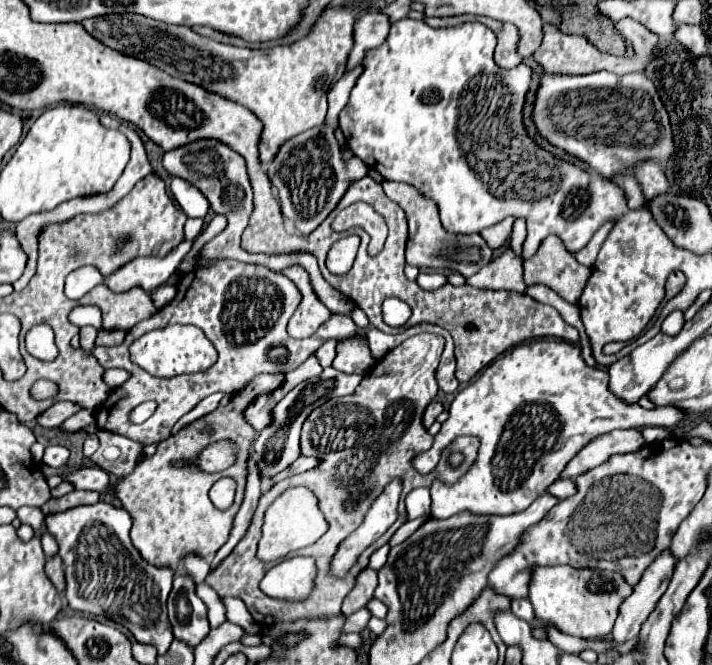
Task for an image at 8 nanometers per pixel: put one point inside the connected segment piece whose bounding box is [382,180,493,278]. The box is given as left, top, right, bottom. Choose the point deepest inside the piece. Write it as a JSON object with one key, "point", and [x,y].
{"point":[427,247]}

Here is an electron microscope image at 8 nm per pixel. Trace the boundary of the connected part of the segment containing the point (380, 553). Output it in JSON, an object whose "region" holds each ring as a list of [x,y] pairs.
{"region":[[[385,544],[383,548],[379,548],[379,550],[377,550],[377,552],[371,556],[369,566],[371,566],[371,568],[375,568],[375,570],[379,570],[379,568],[385,564],[385,560],[387,560],[389,550],[391,550],[391,546],[389,546],[389,544]]]}

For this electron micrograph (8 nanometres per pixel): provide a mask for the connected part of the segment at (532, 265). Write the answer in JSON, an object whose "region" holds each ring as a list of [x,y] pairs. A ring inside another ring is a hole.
{"region":[[[557,236],[545,238],[537,254],[523,260],[523,280],[527,286],[533,286],[533,280],[539,280],[571,304],[577,304],[589,274],[591,270],[581,266]]]}

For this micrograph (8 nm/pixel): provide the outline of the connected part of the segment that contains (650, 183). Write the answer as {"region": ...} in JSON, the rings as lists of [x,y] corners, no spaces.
{"region":[[[647,160],[639,166],[635,166],[633,172],[635,172],[647,200],[653,200],[653,196],[661,196],[665,192],[671,192],[671,184],[669,184],[661,164],[657,164],[653,160]]]}

